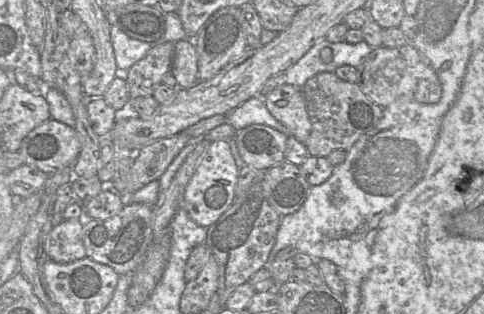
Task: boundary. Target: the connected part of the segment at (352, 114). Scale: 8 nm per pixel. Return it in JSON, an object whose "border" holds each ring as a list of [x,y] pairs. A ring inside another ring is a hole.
{"border":[[[335,72],[316,74],[302,90],[311,121],[311,132],[305,144],[311,156],[327,157],[334,150],[349,150],[383,117],[384,109],[370,100],[359,84],[343,81]]]}

